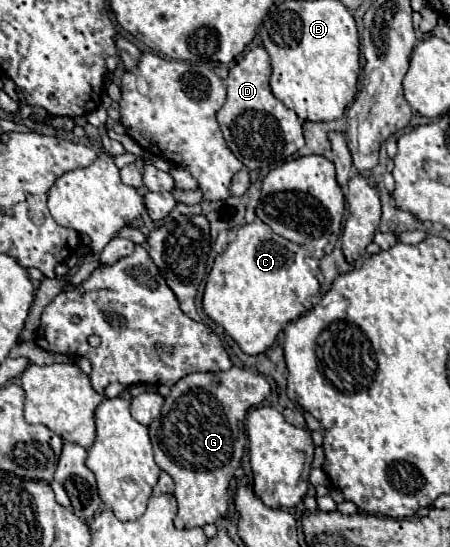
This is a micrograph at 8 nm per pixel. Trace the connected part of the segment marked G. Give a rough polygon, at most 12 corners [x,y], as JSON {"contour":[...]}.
{"contour":[[239,365],[191,373],[149,425],[177,529],[225,517],[247,411],[269,393]]}

